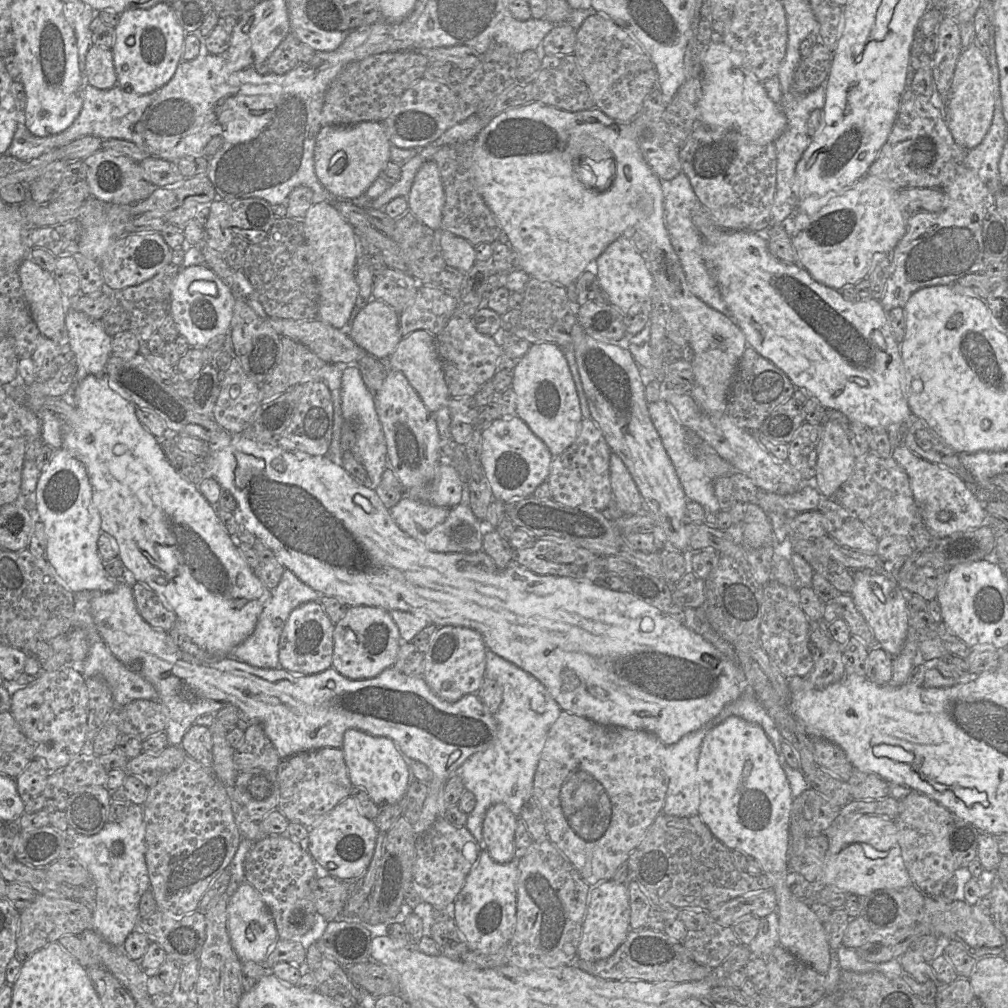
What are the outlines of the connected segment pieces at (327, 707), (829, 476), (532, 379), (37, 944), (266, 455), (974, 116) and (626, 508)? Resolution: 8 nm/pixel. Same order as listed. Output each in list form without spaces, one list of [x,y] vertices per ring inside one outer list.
[[[119,581],[110,592],[93,595],[90,608],[96,628],[110,652],[155,687],[158,701],[167,717],[165,732],[169,745],[181,745],[184,734],[198,717],[214,714],[226,705],[236,706],[250,721],[261,724],[281,759],[325,747],[341,748],[345,731],[352,728],[390,738],[401,755],[424,763],[432,772],[427,797],[418,820],[413,824],[417,837],[442,814],[443,787],[446,781],[456,774],[457,769],[472,754],[488,749],[497,735],[495,714],[488,710],[476,694],[466,694],[455,702],[442,700],[429,688],[424,677],[405,675],[394,666],[386,668],[373,678],[353,680],[332,667],[317,674],[297,675],[280,667],[257,668],[231,656],[212,663],[201,663],[183,652],[167,632],[158,631],[145,622],[136,608],[132,587],[124,581]]]
[[[824,422],[814,477],[814,486],[824,498],[833,498],[849,479],[855,459],[848,435],[842,426],[837,422]]]
[[[547,342],[531,344],[513,368],[511,388],[516,395],[515,415],[545,443],[553,457],[575,441],[583,417],[567,360],[557,345]]]
[[[38,894],[29,906],[19,911],[20,921],[15,957],[23,963],[36,951],[50,943],[58,942],[62,936],[79,936],[83,931],[92,929],[92,911],[92,908],[87,903],[79,900],[52,898]]]
[[[221,431],[215,443],[210,443],[209,454],[205,459],[205,478],[214,478],[220,484],[222,490],[227,490],[232,494],[232,496],[235,498],[237,502],[237,510],[233,513],[235,513],[237,518],[239,518],[240,522],[257,539],[262,541],[262,543],[274,554],[276,559],[285,569],[291,571],[298,579],[300,579],[303,583],[313,588],[321,596],[335,597],[341,600],[343,603],[345,603],[348,606],[356,606],[356,605],[377,606],[387,611],[398,609],[398,610],[404,610],[404,611],[417,613],[417,614],[425,614],[430,618],[432,623],[436,625],[459,625],[459,626],[466,626],[466,627],[473,628],[481,633],[487,649],[491,650],[493,653],[504,658],[505,660],[513,663],[514,665],[526,671],[530,675],[534,676],[538,681],[540,681],[548,690],[550,695],[559,704],[562,711],[567,711],[569,713],[573,713],[575,715],[579,715],[587,719],[591,719],[597,723],[601,723],[606,726],[613,726],[613,727],[624,728],[624,729],[644,730],[657,736],[659,740],[662,741],[664,744],[675,744],[686,735],[694,731],[697,731],[704,726],[707,726],[717,716],[717,714],[723,709],[725,705],[738,699],[741,696],[741,694],[747,689],[747,687],[749,687],[747,680],[745,678],[745,674],[739,665],[739,660],[738,660],[738,663],[734,663],[723,653],[721,653],[716,647],[714,647],[709,641],[704,639],[701,635],[687,628],[684,625],[684,623],[679,623],[676,620],[671,619],[666,614],[663,614],[662,612],[660,612],[657,608],[645,603],[644,601],[636,598],[635,596],[627,592],[605,589],[595,585],[590,581],[579,581],[569,577],[559,577],[554,575],[535,574],[530,570],[522,567],[521,565],[519,565],[517,562],[513,560],[511,560],[508,563],[506,568],[499,569],[495,565],[493,559],[488,554],[486,554],[483,550],[480,550],[477,552],[468,552],[468,553],[440,553],[440,552],[429,550],[421,542],[412,538],[411,536],[409,536],[408,534],[406,534],[404,531],[400,529],[400,527],[393,520],[389,509],[384,506],[384,504],[382,503],[382,501],[380,500],[379,496],[377,495],[376,491],[373,488],[370,488],[362,483],[359,483],[355,478],[349,475],[342,466],[337,465],[332,461],[330,461],[327,458],[327,455],[311,456],[302,452],[286,451],[280,448],[278,445],[258,445],[256,442],[242,436],[242,434],[231,434],[227,431]]]
[[[970,45],[963,49],[951,83],[942,96],[942,111],[954,141],[967,150],[978,146],[990,128],[994,106],[991,68],[980,51]]]
[[[611,453],[610,482],[613,501],[625,515],[633,515],[644,509],[643,498],[623,461]]]

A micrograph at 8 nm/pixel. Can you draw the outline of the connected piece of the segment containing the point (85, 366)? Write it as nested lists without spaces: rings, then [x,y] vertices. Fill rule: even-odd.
[[[68,306],[65,327],[77,366],[76,383],[88,375],[103,376],[111,356],[112,337],[105,333],[101,320],[93,320]]]

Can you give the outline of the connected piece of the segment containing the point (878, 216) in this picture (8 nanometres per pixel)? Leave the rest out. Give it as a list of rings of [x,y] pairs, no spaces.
[[[869,175],[858,180],[853,187],[848,192],[830,198],[813,214],[803,213],[797,208],[793,218],[791,240],[798,255],[798,264],[816,281],[836,290],[867,279],[875,262],[890,254],[906,231],[907,217],[899,204],[899,190]]]

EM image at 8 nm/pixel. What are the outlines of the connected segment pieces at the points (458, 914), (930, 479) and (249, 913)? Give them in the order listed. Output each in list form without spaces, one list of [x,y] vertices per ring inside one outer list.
[[[482,848],[455,901],[454,921],[469,950],[493,953],[509,943],[516,925],[518,860],[495,862]]]
[[[905,446],[895,447],[892,457],[907,473],[922,521],[932,535],[944,538],[957,532],[977,529],[987,522],[988,513],[984,504],[956,474],[919,457]]]
[[[245,880],[228,901],[227,929],[231,945],[242,962],[263,963],[278,939],[275,923],[267,906],[253,886]]]

